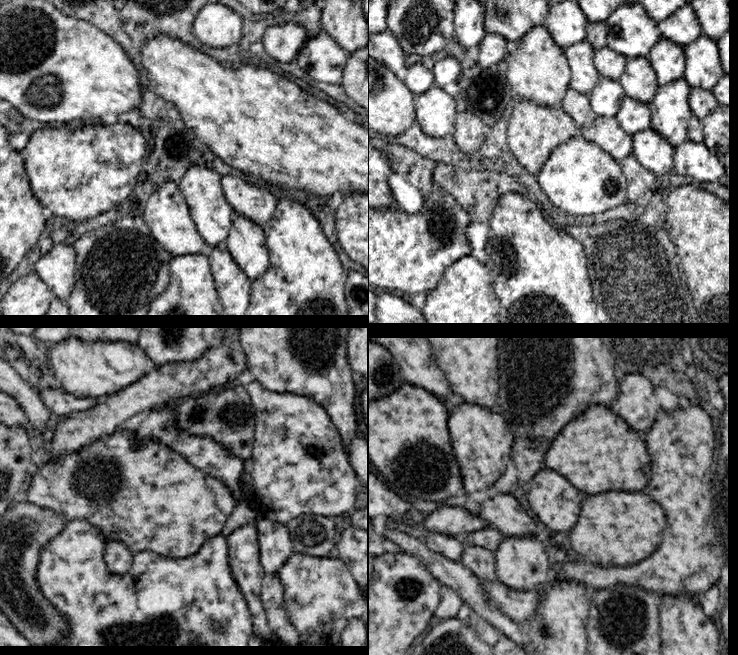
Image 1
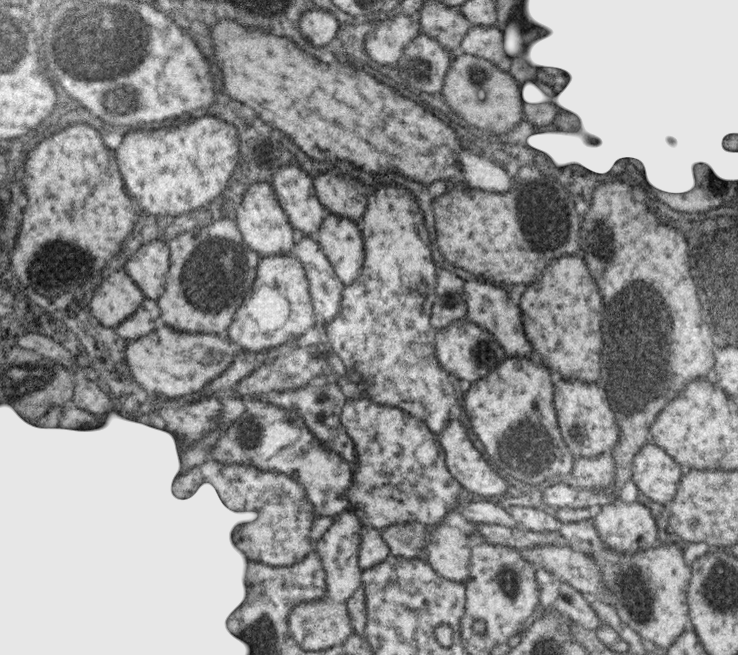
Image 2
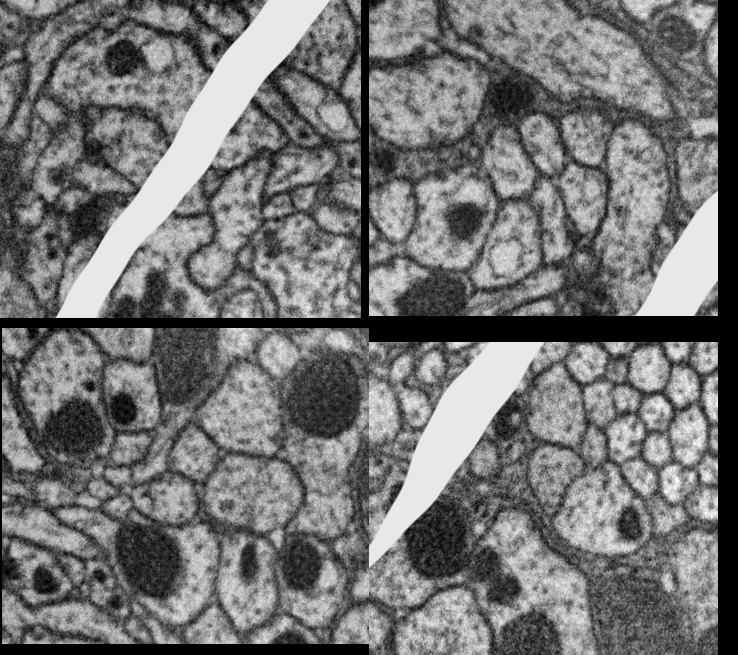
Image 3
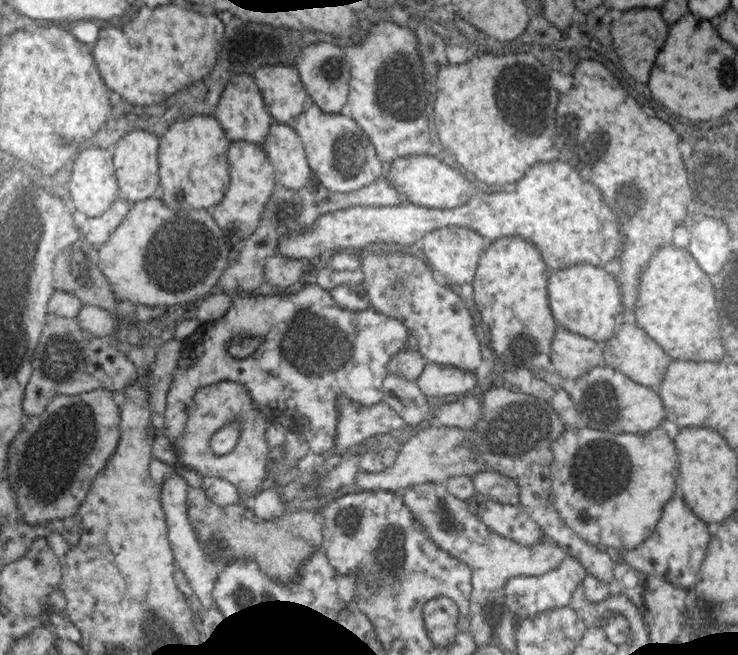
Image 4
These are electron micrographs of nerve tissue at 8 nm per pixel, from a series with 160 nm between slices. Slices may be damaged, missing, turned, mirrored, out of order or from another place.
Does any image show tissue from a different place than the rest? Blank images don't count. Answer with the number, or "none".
none

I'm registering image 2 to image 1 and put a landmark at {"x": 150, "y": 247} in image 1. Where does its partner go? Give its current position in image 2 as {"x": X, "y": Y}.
{"x": 242, "y": 255}

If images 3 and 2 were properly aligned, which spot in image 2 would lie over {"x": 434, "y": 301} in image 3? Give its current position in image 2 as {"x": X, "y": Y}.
{"x": 201, "y": 353}

